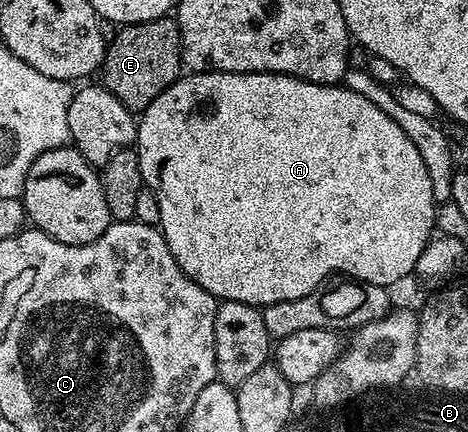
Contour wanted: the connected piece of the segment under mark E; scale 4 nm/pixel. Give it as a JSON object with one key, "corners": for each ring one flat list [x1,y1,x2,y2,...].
{"corners":[[166,16,150,22,130,22,118,30,121,31,114,38,108,39,99,78,105,89,128,110,140,112,147,109,155,96,182,77,181,29,172,17]]}

